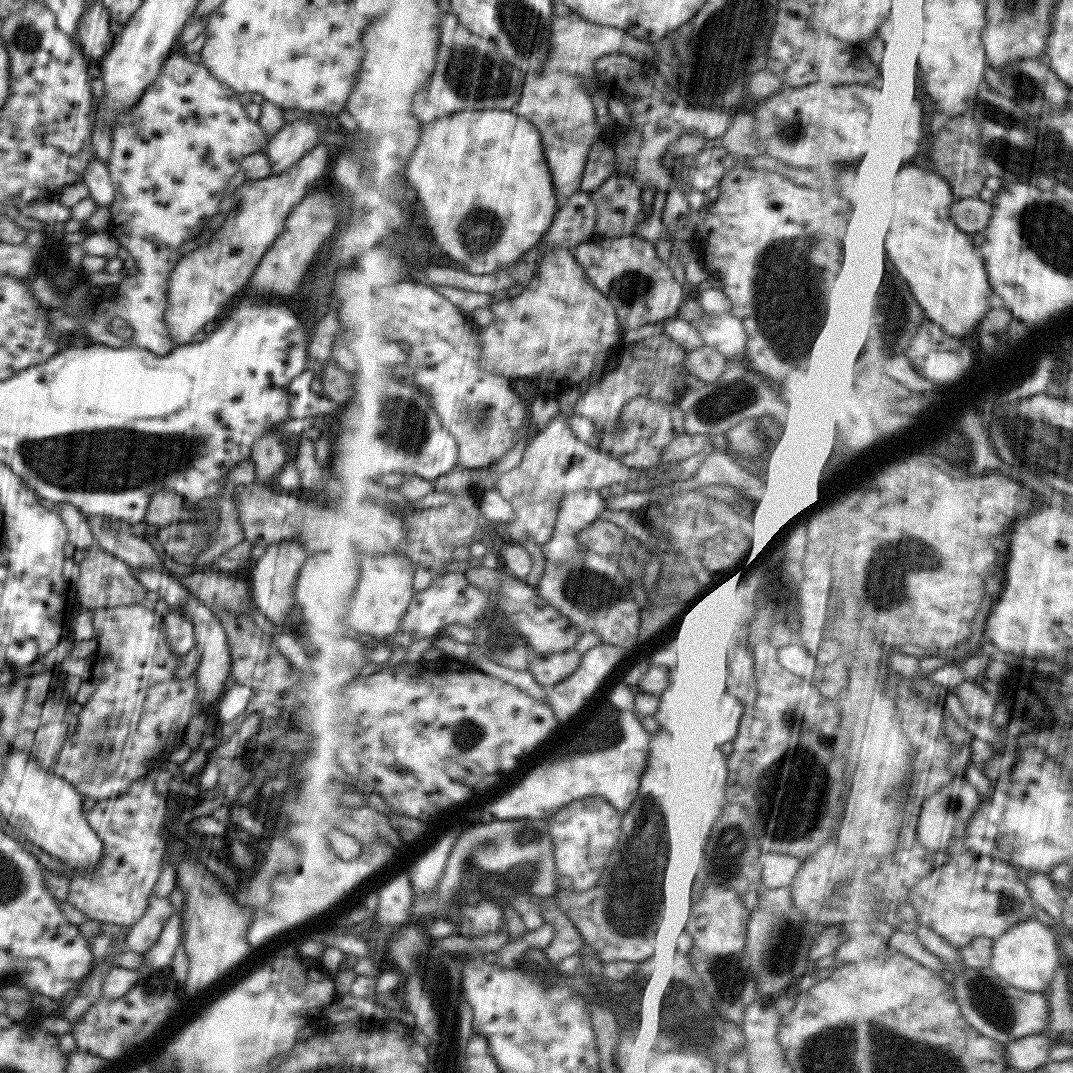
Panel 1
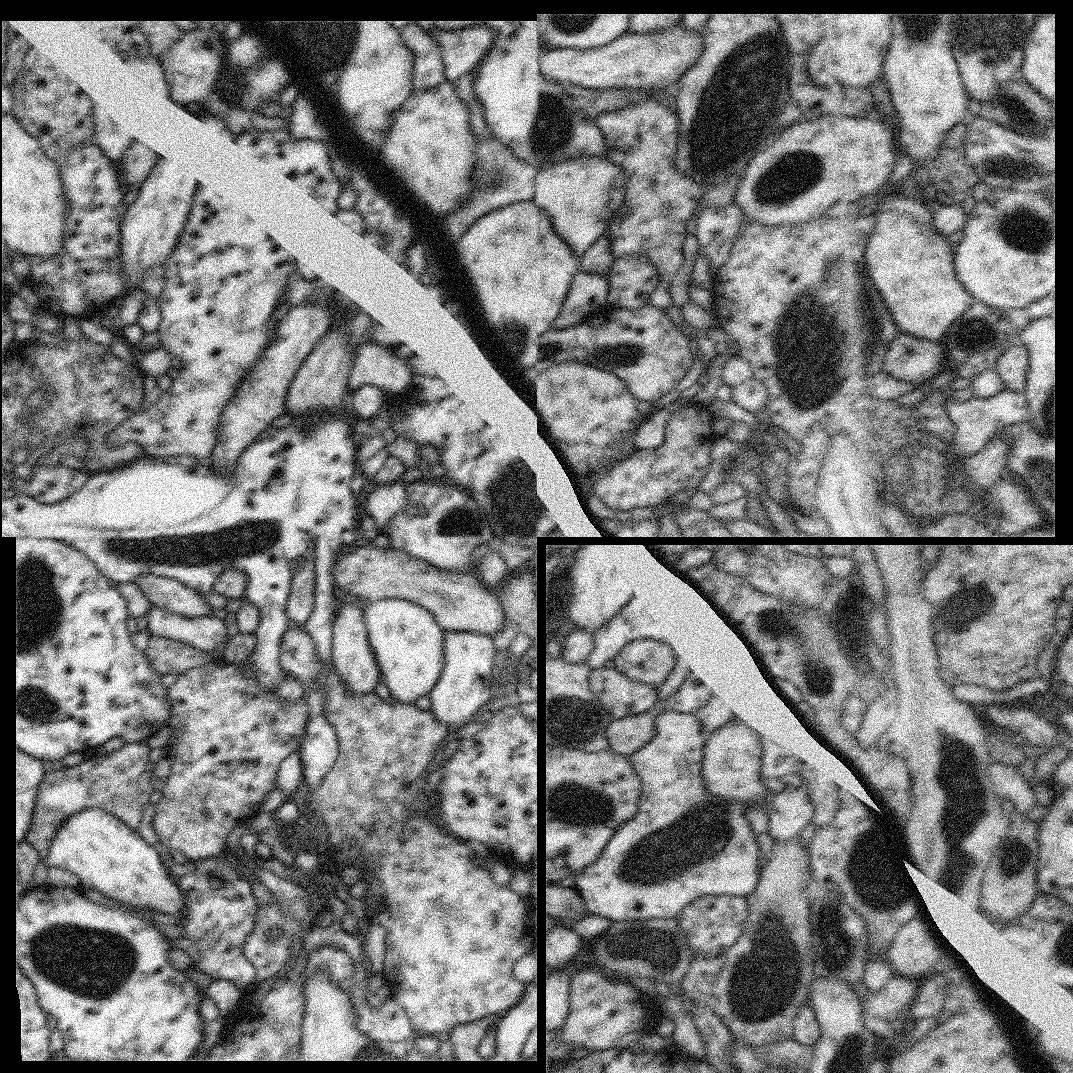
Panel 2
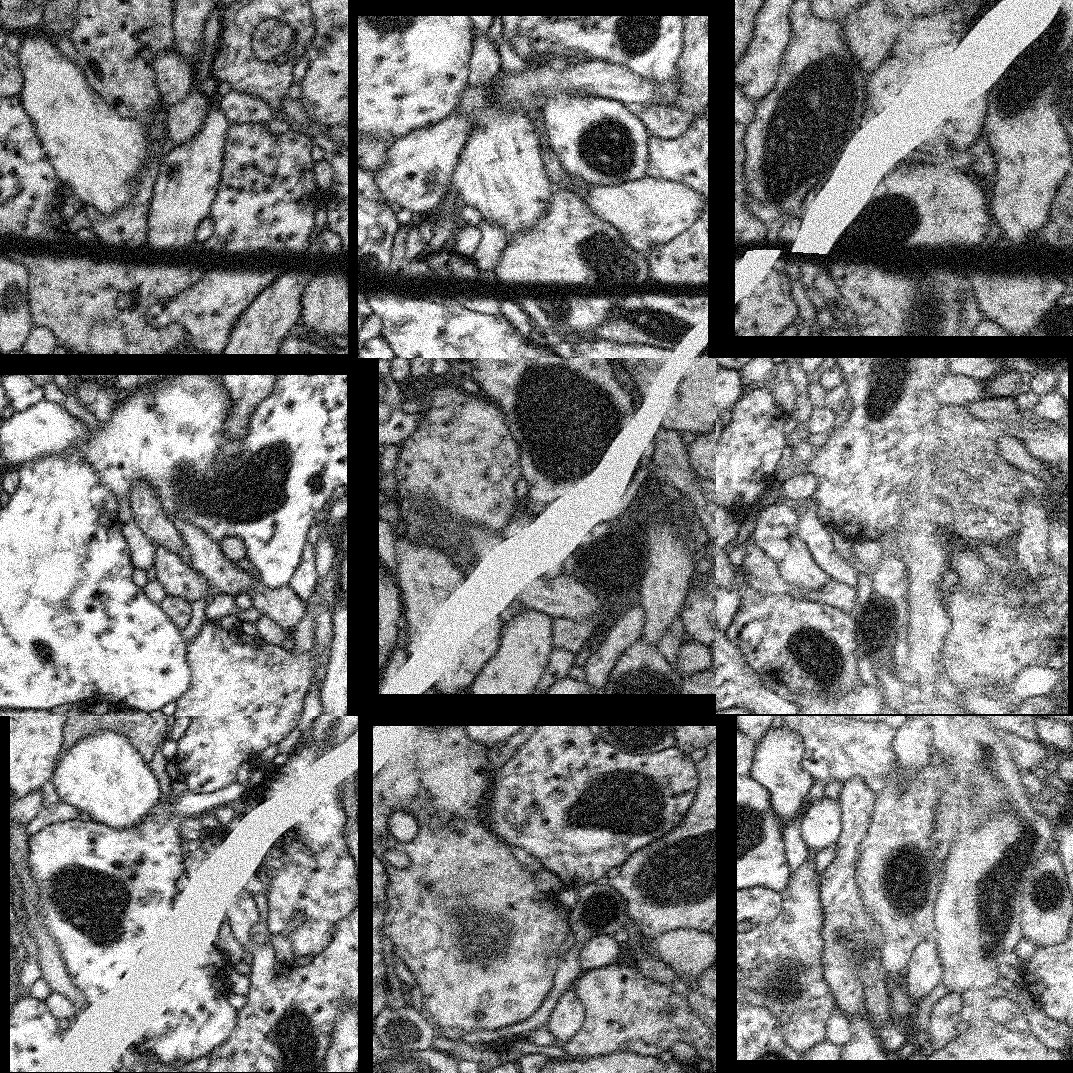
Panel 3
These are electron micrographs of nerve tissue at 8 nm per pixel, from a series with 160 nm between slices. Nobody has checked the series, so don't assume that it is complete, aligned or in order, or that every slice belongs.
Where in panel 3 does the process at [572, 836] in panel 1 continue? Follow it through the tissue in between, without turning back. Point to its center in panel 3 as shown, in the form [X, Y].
[759, 906]

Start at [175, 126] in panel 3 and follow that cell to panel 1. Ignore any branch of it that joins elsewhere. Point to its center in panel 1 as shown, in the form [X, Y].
[95, 33]

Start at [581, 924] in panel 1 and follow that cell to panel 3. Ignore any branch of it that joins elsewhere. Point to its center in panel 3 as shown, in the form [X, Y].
[778, 965]

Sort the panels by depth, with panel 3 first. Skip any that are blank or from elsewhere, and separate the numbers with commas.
3, 2, 1

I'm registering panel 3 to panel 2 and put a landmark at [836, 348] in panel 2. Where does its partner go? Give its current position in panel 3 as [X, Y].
[933, 318]

